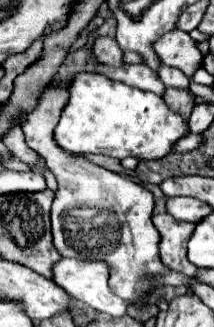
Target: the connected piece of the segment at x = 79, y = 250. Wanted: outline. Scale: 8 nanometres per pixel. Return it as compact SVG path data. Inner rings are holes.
M46 89L36 109L26 115L22 125L28 147L46 159L48 169L58 179L56 199L52 203L54 247L62 257L106 261L112 267L112 291L122 299L130 299L132 303L142 303L144 297L152 293L152 287L144 281L146 275L160 275L160 285L186 285L190 281L188 277L178 275L176 271L164 267L160 261L160 233L150 219L154 209L152 193L118 173L62 151L54 141L52 131L58 123L60 109L64 107L66 99L66 89Z

